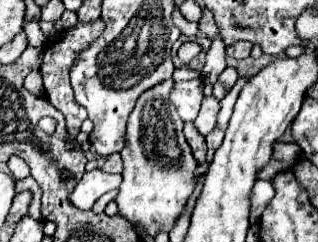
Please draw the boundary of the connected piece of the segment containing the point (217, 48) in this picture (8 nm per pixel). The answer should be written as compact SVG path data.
M218 34L207 52L207 60L205 60L205 66L201 70L203 84L215 84L219 74L225 70L225 47L223 39Z

